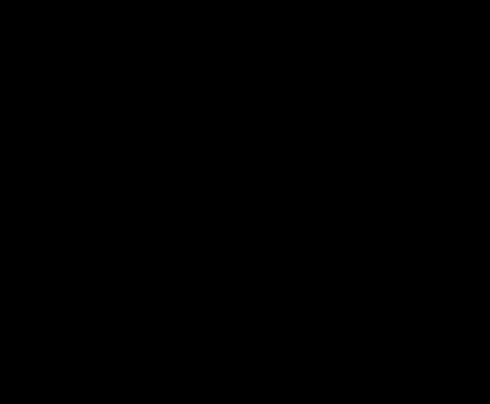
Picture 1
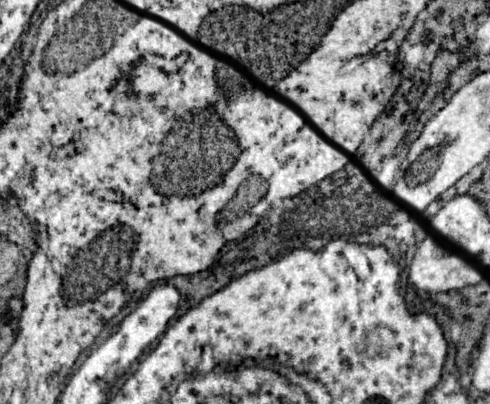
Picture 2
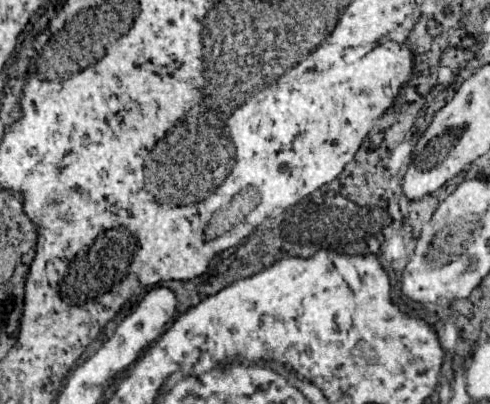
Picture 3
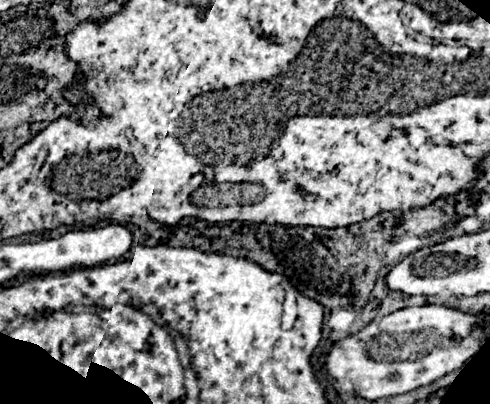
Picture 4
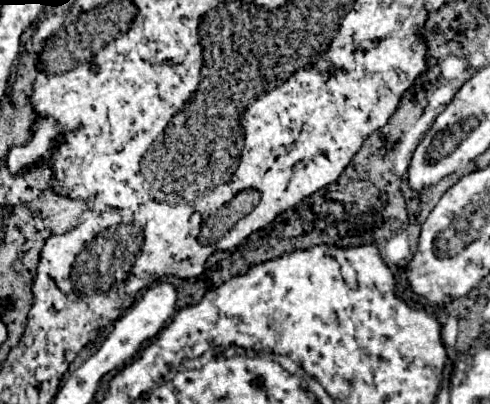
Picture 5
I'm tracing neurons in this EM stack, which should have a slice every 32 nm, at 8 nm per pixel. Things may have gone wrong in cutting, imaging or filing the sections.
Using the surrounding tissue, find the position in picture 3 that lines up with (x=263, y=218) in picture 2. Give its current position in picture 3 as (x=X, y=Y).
(x=256, y=228)

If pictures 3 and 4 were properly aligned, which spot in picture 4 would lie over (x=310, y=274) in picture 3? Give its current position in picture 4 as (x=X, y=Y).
(x=257, y=290)

